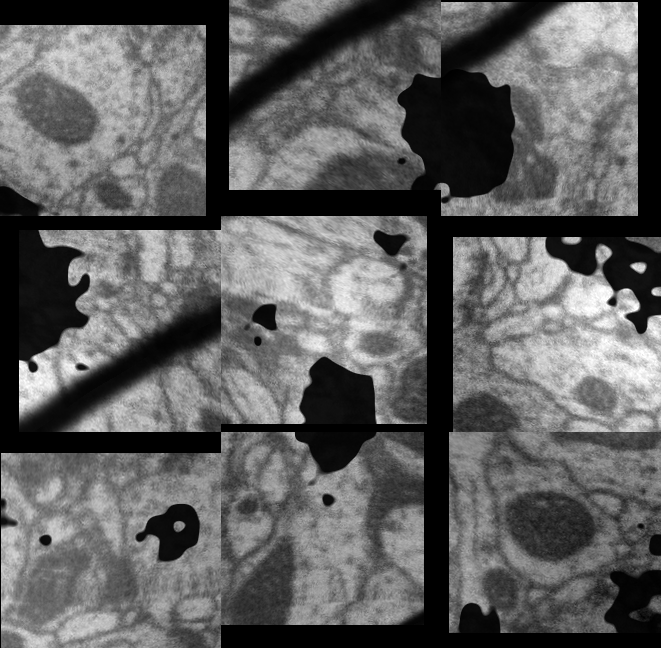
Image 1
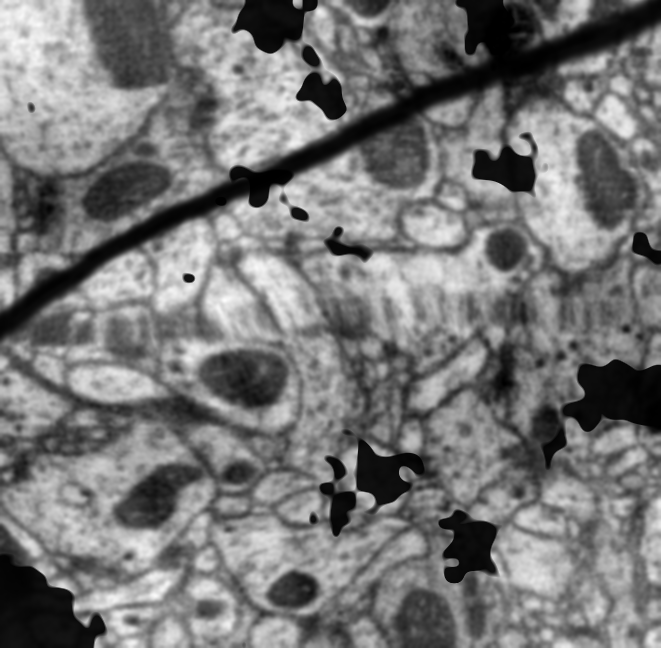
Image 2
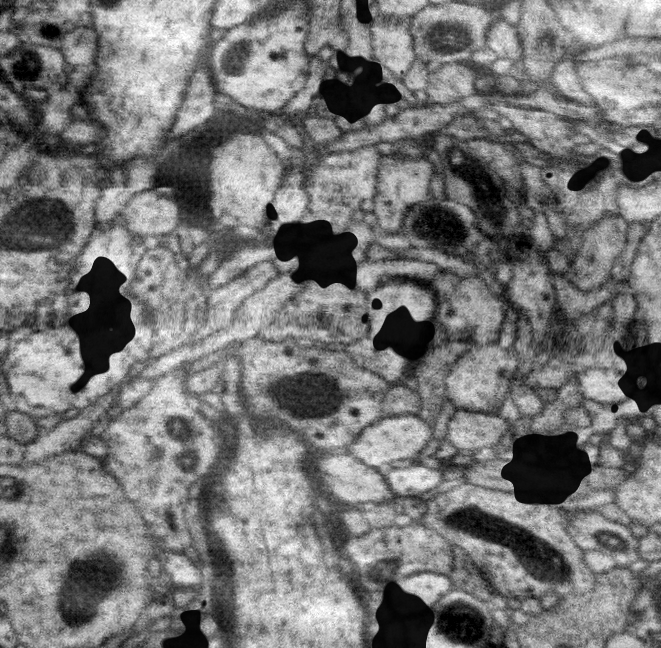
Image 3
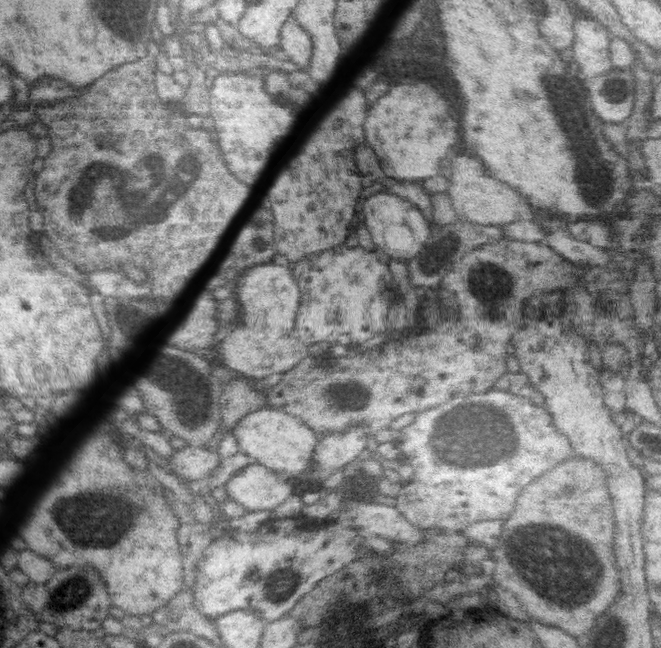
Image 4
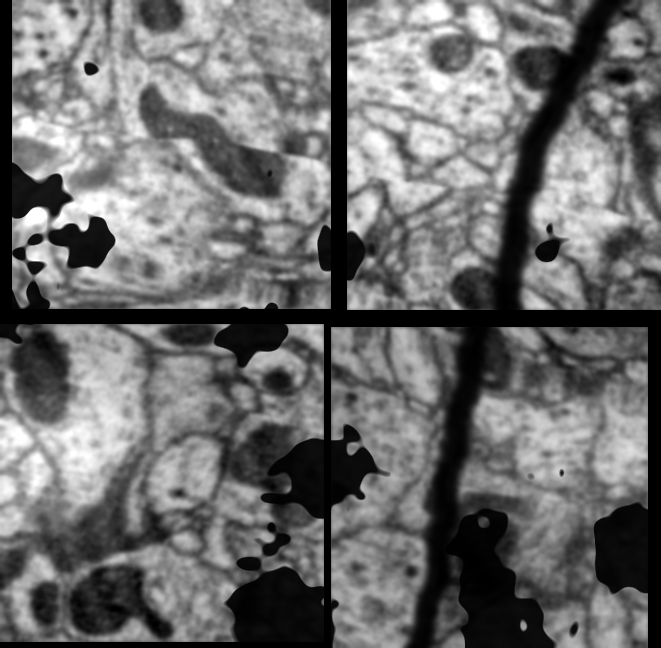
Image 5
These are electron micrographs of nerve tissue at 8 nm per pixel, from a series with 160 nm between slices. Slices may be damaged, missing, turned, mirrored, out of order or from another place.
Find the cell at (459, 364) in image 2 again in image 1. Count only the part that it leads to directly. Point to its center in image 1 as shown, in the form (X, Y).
(246, 391)

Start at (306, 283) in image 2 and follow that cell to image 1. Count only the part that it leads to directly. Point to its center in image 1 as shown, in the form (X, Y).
(374, 283)

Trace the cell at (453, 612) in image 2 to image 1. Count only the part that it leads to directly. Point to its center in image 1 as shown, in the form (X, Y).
(481, 412)

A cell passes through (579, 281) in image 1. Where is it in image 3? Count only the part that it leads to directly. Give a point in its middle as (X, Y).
(411, 481)

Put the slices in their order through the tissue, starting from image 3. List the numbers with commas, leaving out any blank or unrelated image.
3, 4, 1, 5, 2

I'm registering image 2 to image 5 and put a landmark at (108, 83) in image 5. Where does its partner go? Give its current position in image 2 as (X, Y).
(598, 489)

